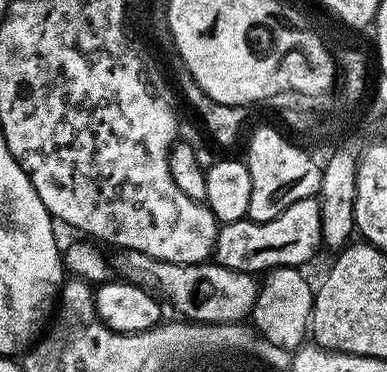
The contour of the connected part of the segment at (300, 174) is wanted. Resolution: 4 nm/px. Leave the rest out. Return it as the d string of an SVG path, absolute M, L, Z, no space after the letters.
M260 126L253 132L248 142L246 161L250 172L250 208L247 218L252 222L274 220L286 212L290 204L319 195L321 163L316 163L302 147L283 138L272 126Z

